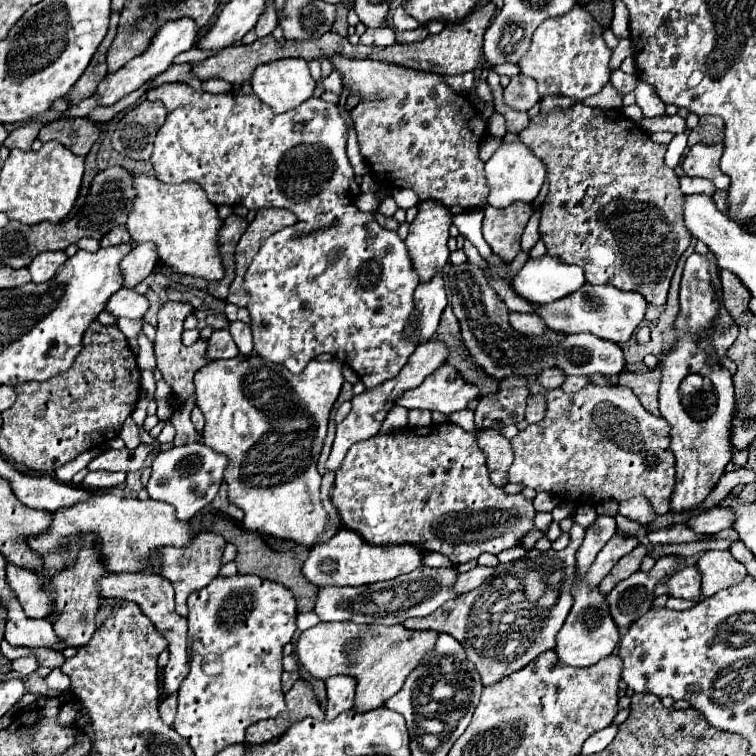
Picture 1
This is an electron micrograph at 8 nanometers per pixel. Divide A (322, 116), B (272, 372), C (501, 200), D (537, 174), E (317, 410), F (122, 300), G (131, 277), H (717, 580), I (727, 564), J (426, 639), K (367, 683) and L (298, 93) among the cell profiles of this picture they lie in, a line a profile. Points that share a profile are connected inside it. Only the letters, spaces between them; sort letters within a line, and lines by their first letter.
A
B E
C D
F
G
H I
J K
L

